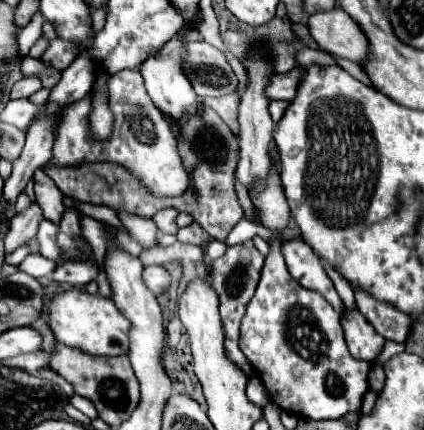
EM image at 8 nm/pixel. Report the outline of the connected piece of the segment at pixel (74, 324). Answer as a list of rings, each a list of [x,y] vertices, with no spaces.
[[[72,289],[50,301],[48,315],[50,315],[48,325],[54,331],[56,339],[68,347],[98,357],[118,357],[128,353],[130,321],[118,311],[118,307],[114,305],[114,301],[110,301],[110,297],[90,295],[82,289]]]

